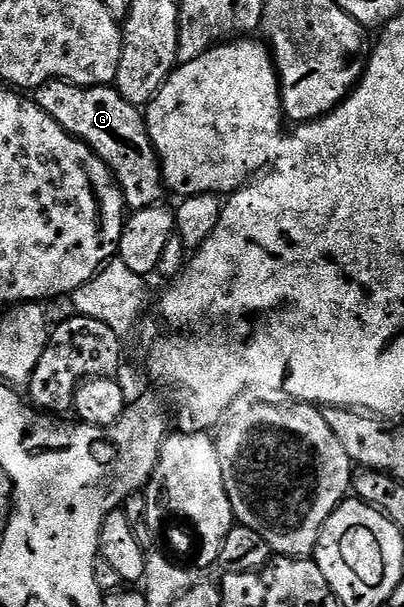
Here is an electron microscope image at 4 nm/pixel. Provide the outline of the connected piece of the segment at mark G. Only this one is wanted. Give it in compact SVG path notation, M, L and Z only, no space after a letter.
M51 79L48 83L42 83L35 88L33 98L41 110L49 113L49 117L53 117L57 125L61 125L61 129L80 139L108 167L120 193L123 194L124 204L131 211L156 206L162 200L159 198L162 197L163 191L165 192L163 169L159 165L159 154L155 152L155 146L147 136L147 120L144 112L127 101L114 86L78 87L75 83L66 83L64 79Z

